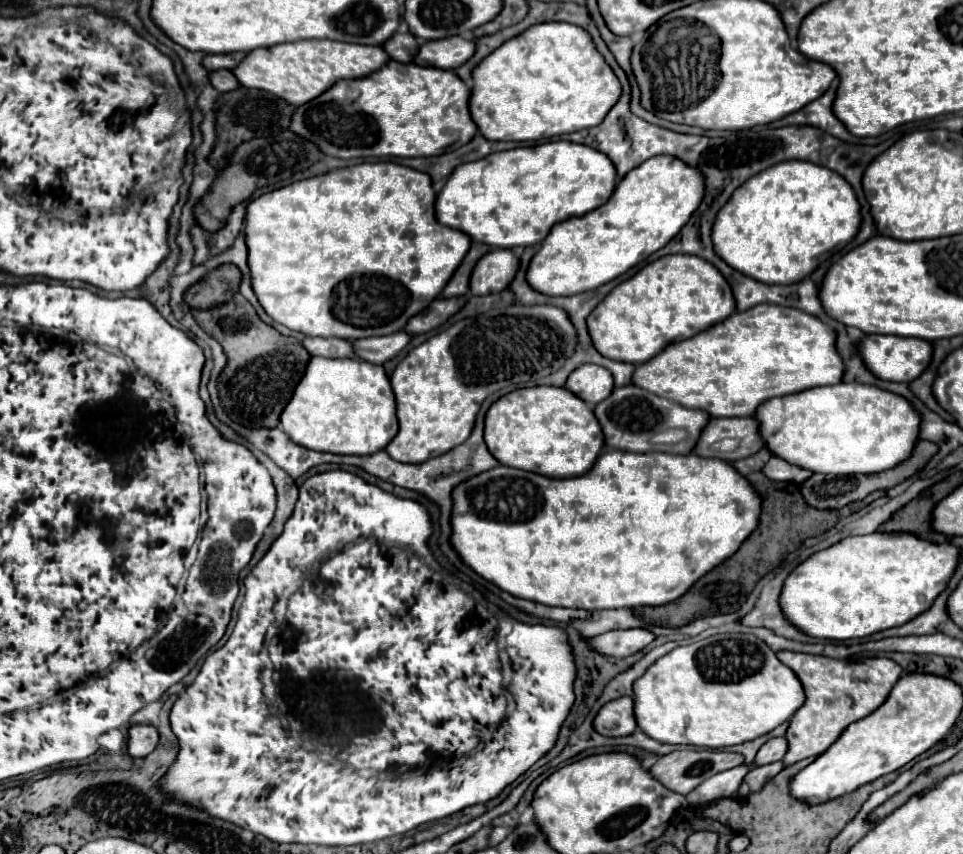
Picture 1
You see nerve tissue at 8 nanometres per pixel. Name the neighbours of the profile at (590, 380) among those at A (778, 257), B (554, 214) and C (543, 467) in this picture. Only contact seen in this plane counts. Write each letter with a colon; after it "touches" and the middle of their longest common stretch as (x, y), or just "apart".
A: apart
B: apart
C: touches (578, 397)

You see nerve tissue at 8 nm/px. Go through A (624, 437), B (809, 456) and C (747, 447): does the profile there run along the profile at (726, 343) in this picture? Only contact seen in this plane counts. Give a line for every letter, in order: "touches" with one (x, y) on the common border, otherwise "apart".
A: touches (671, 399)
B: touches (796, 393)
C: touches (732, 416)

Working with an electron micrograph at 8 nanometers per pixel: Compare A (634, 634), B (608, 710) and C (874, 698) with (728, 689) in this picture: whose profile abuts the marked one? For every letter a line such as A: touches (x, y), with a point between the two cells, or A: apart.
A: apart
B: touches (634, 713)
C: touches (799, 681)

